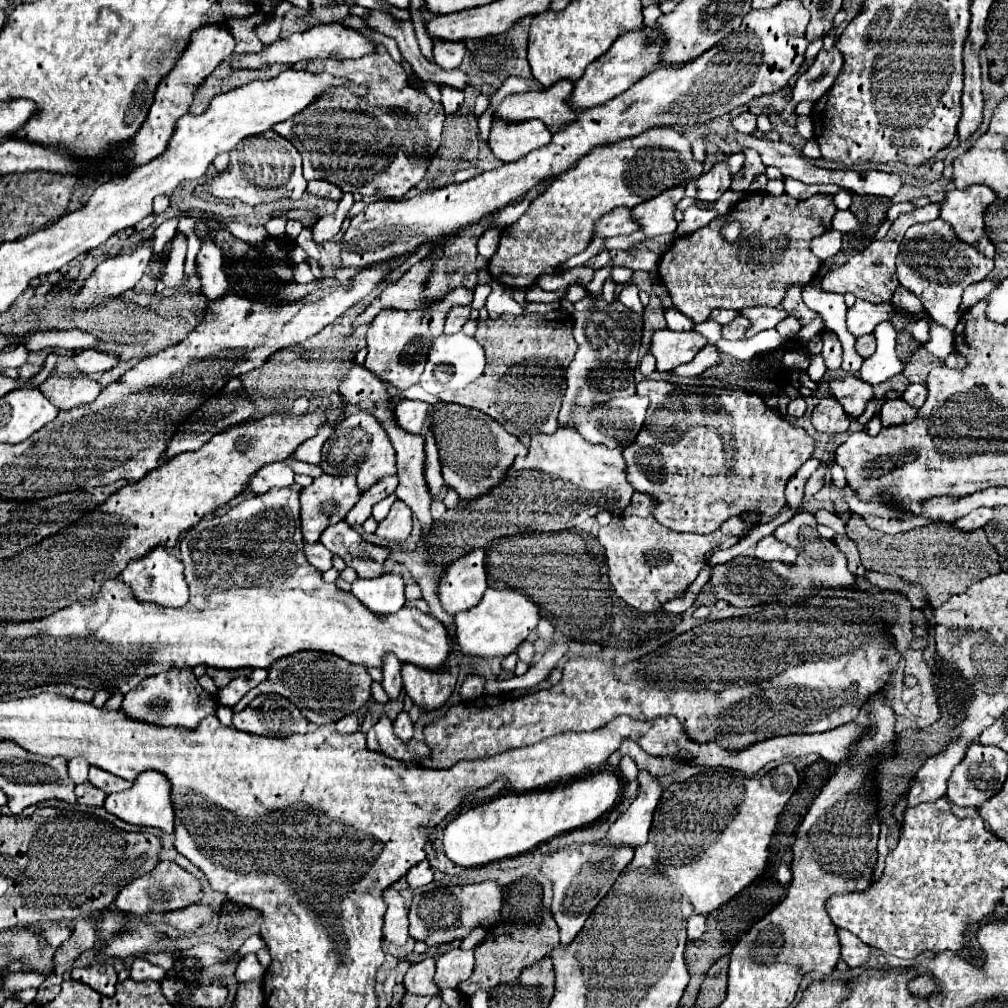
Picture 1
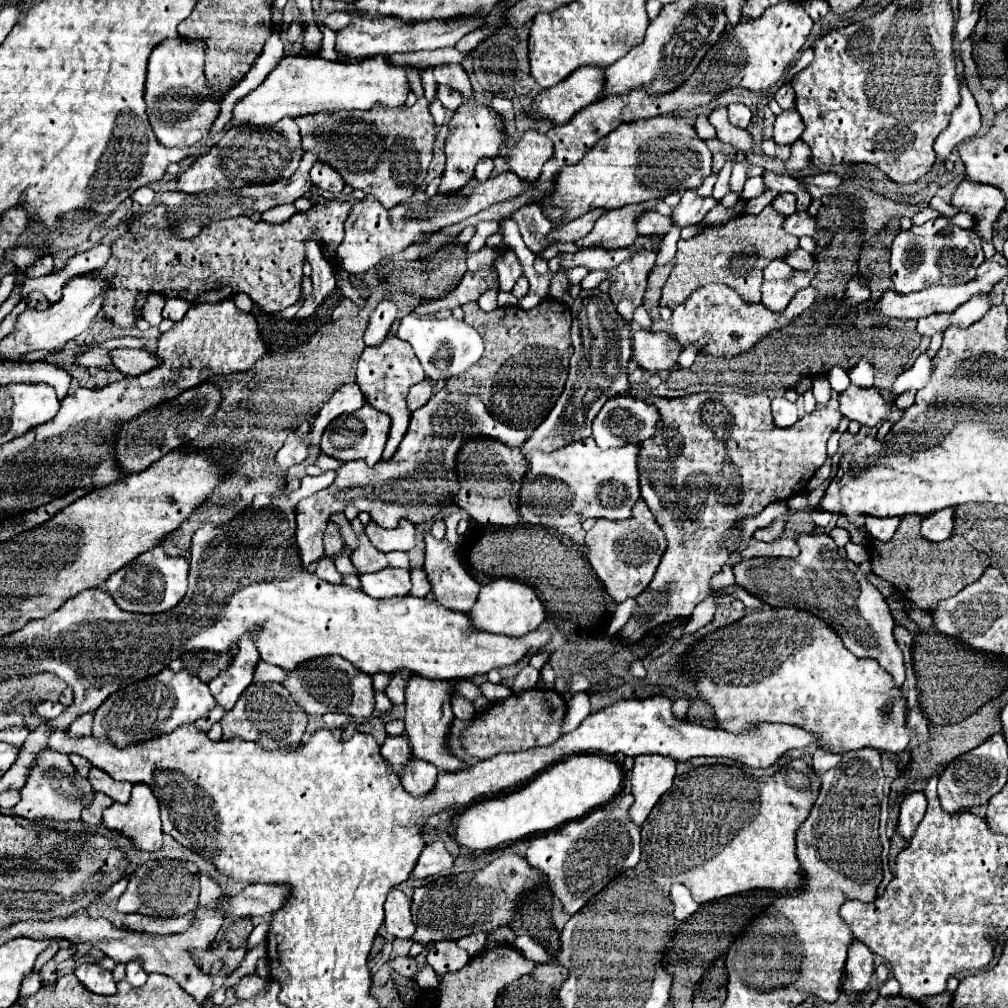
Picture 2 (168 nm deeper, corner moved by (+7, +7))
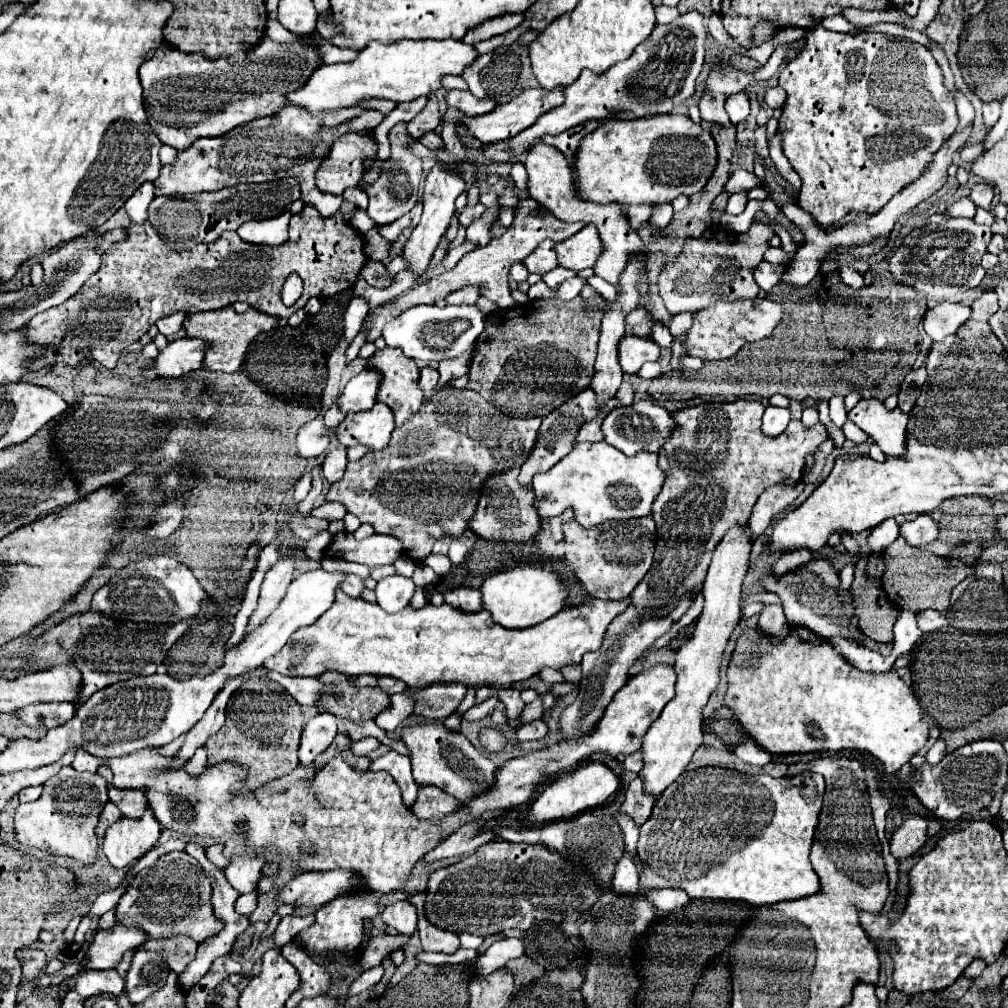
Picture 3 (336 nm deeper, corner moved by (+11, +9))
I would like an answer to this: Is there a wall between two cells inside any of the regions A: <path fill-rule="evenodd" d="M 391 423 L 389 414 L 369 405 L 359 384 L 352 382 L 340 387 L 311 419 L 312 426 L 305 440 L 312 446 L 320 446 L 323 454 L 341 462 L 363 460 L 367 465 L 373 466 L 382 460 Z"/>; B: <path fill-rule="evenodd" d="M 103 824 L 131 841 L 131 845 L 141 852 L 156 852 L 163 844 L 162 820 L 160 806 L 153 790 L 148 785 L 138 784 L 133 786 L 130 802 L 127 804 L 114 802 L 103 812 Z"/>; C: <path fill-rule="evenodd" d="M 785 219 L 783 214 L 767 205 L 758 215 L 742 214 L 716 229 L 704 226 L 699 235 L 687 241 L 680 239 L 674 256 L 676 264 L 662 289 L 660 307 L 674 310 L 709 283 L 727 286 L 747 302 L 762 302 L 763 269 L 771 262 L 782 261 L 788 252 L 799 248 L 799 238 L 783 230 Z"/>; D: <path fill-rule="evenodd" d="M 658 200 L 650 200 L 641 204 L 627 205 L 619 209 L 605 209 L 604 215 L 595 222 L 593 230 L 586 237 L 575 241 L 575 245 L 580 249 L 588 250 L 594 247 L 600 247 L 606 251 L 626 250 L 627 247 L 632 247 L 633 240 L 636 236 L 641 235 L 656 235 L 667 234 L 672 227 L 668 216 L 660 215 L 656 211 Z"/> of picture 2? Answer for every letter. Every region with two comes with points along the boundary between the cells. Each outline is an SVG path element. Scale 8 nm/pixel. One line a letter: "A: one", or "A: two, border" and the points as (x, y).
A: two, border (367, 403), (336, 417), (322, 432), (319, 441), (320, 445)
B: one
C: one
D: two, border (655, 210), (646, 209), (635, 220), (635, 227), (640, 233)

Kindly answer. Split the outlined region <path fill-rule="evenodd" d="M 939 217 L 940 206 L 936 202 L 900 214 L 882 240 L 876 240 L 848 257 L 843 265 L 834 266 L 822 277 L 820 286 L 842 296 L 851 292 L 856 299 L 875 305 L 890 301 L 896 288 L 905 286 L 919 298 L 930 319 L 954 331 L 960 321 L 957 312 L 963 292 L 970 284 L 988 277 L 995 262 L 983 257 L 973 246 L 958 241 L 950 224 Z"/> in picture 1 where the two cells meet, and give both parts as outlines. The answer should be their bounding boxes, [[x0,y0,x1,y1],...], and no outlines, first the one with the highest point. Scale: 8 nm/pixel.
[[820,202,940,305],[896,218,994,331]]

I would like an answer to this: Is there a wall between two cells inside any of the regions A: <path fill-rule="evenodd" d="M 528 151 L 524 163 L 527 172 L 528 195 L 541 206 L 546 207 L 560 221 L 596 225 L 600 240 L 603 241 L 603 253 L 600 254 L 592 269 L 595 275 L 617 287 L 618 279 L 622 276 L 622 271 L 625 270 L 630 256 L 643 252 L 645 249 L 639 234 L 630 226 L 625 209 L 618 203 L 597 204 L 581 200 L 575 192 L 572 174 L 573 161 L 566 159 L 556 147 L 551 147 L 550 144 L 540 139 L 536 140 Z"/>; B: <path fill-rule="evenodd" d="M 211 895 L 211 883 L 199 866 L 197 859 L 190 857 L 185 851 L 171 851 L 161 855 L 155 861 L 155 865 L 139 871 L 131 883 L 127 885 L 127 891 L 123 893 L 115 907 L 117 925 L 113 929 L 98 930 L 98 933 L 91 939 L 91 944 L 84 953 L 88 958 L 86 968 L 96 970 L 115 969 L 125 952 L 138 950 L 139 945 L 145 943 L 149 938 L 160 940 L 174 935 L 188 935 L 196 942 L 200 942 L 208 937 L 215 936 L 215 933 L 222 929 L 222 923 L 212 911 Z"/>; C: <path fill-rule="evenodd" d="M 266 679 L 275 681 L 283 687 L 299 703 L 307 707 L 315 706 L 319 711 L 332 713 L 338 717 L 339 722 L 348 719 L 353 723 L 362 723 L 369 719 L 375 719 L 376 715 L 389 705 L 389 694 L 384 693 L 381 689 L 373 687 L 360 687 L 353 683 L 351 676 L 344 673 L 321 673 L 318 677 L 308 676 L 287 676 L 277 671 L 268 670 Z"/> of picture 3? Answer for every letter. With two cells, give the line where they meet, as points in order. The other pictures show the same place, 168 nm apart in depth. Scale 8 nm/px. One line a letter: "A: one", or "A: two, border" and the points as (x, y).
A: one
B: two, border (118, 922), (139, 927), (150, 937)
C: two, border (317, 677), (322, 691), (318, 695), (314, 703), (315, 705)

